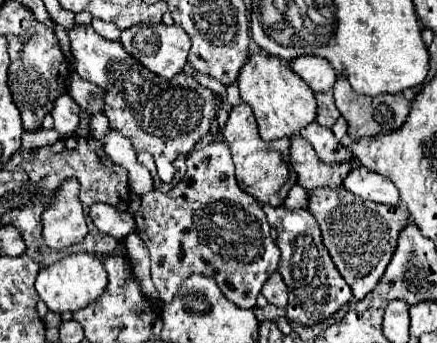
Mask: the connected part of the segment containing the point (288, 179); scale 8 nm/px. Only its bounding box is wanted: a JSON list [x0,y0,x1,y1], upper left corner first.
[223,104,297,206]

